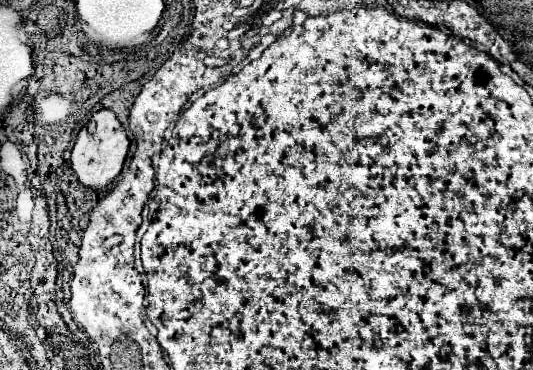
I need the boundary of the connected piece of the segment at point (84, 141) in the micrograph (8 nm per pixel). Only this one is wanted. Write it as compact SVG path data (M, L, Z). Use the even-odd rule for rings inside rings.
M100 109L98 113L92 115L88 125L78 133L76 145L72 149L72 169L80 179L80 183L92 189L104 189L106 185L112 183L112 179L120 175L128 149L130 149L130 139L118 117L110 109Z

